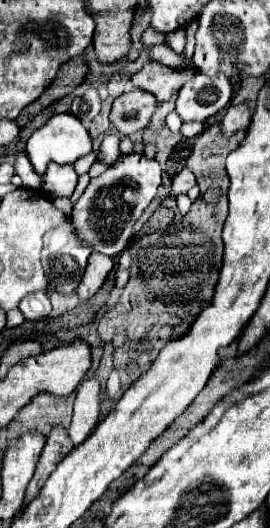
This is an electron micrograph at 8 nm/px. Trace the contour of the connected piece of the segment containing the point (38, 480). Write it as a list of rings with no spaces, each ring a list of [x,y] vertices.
[[[55,425],[51,427],[51,433],[47,435],[47,443],[41,451],[41,457],[39,457],[39,463],[37,463],[37,469],[35,469],[35,475],[27,487],[27,499],[25,503],[29,503],[35,495],[39,495],[41,487],[45,485],[45,481],[49,479],[49,475],[55,471],[57,463],[73,449],[75,445],[71,443],[69,435],[67,435],[67,429],[61,427],[61,425]]]

